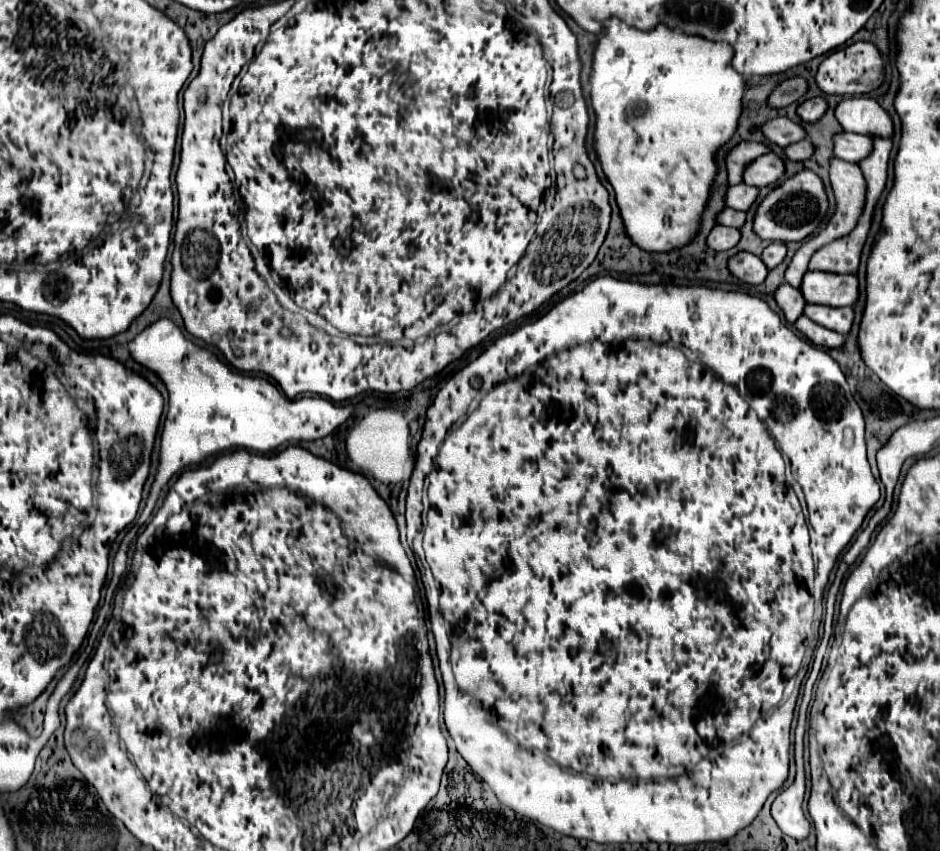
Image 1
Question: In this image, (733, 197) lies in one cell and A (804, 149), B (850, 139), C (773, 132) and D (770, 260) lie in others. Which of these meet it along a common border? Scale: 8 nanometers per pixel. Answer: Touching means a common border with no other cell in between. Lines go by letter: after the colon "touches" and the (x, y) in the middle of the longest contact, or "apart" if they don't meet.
A: apart
B: apart
C: apart
D: apart

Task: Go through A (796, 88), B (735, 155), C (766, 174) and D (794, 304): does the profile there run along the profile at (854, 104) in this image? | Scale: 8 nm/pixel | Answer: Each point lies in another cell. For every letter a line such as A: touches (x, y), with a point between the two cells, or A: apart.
A: apart
B: apart
C: apart
D: apart

